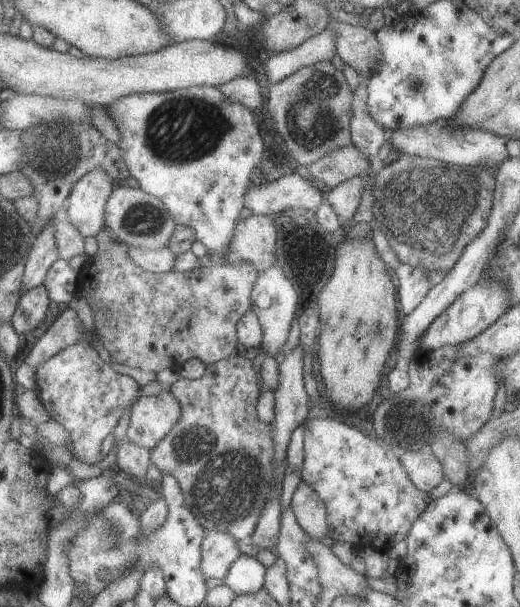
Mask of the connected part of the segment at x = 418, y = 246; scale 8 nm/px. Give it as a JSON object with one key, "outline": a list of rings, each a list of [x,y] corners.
{"outline":[[[402,152],[399,155],[398,159],[394,159],[392,163],[388,161],[388,165],[383,165],[372,176],[371,214],[381,220],[379,229],[384,233],[400,264],[421,267],[427,271],[450,269],[464,246],[482,231],[486,223],[492,205],[495,171],[486,166],[448,165],[416,154]]]}

